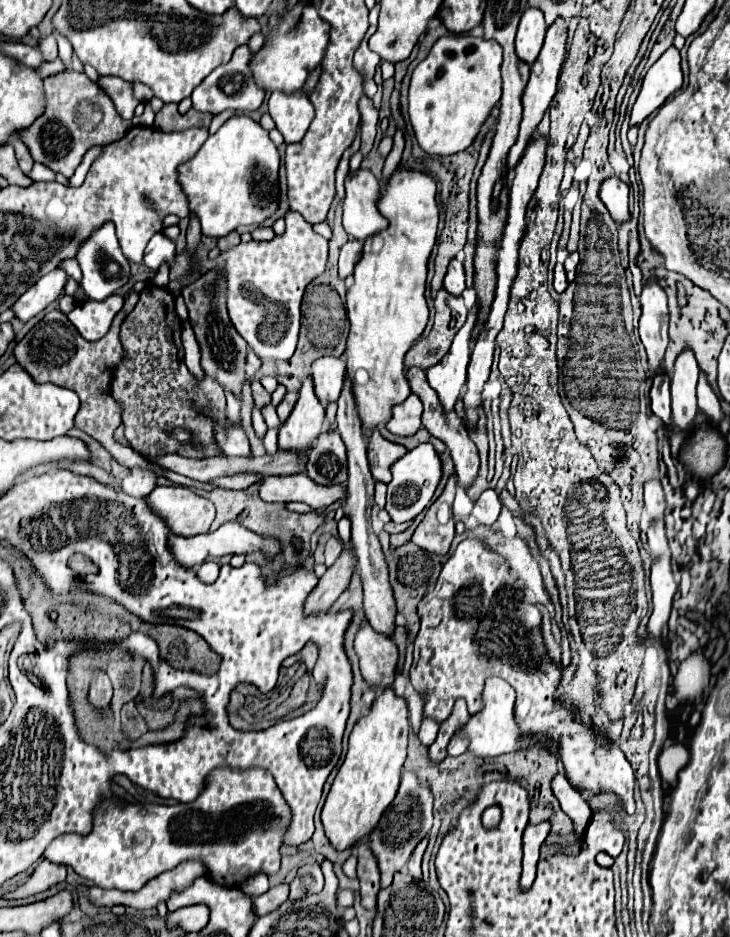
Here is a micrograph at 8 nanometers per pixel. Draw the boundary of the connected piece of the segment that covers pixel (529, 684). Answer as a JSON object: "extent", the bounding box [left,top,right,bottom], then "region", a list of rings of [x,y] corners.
{"extent":[409,538,636,814],"region":[[[468,538],[458,544],[456,552],[442,566],[434,590],[420,600],[418,616],[422,626],[414,640],[414,660],[409,678],[414,690],[426,692],[424,716],[440,722],[446,720],[458,698],[466,700],[470,714],[480,712],[484,680],[490,676],[500,676],[516,690],[516,722],[522,728],[522,732],[534,732],[534,734],[546,732],[552,736],[554,742],[560,744],[558,758],[562,760],[566,776],[572,782],[572,786],[582,786],[590,794],[612,792],[620,796],[622,802],[626,804],[627,813],[634,814],[636,803],[632,798],[632,792],[636,778],[626,756],[622,754],[622,750],[614,740],[610,740],[602,732],[592,732],[592,726],[586,724],[572,706],[568,706],[564,700],[556,696],[556,688],[562,680],[562,670],[558,664],[552,662],[552,658],[546,652],[542,638],[542,614],[538,608],[532,608],[530,604],[522,602],[524,594],[516,590],[514,584],[510,584],[508,572],[510,566],[500,554],[486,548],[480,540]]]}

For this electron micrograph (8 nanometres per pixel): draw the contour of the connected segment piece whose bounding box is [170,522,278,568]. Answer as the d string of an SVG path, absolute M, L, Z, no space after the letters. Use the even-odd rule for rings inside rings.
M226 522L216 532L210 532L210 534L200 534L200 536L192 536L192 538L182 538L182 536L172 534L170 550L182 566L194 568L194 566L200 566L206 558L216 558L216 556L226 556L226 554L232 556L232 554L250 554L254 550L262 550L262 552L266 552L266 556L274 556L278 552L278 542L258 536L252 530L240 526L238 522Z

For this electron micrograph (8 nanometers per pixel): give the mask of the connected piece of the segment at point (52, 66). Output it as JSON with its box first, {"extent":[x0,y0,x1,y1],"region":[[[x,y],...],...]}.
{"extent":[38,58,68,78],"region":[[[56,58],[54,62],[46,62],[42,68],[38,68],[38,74],[42,78],[46,78],[46,76],[52,76],[52,74],[58,74],[58,72],[64,72],[64,70],[68,70],[68,68],[60,62],[60,58]]]}

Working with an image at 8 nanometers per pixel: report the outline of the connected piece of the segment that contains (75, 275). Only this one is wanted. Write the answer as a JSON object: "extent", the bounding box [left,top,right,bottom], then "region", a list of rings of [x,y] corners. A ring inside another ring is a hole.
{"extent":[60,258,82,284],"region":[[[75,258],[64,260],[64,262],[60,264],[60,267],[66,271],[69,277],[77,281],[79,284],[81,283],[82,272]]]}

